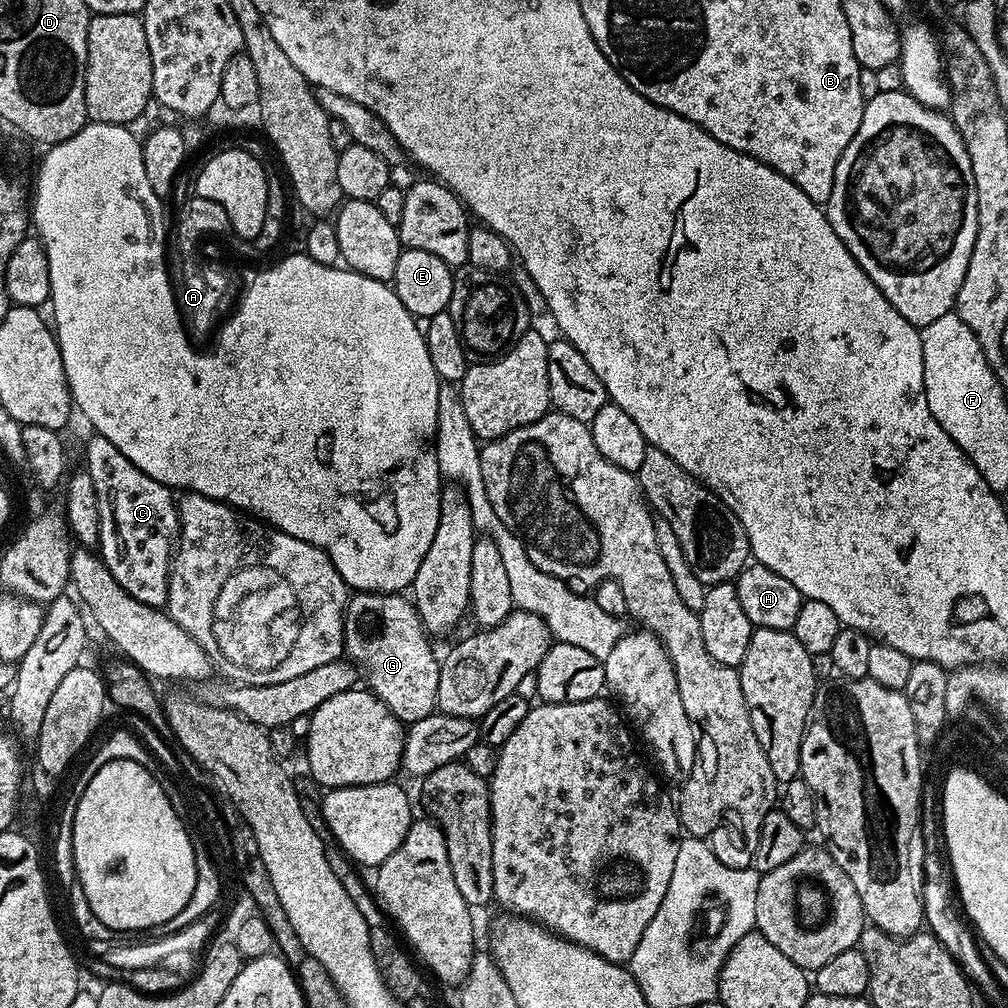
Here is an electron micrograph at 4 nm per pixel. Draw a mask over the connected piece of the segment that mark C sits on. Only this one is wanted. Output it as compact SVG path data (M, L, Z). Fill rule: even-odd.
M89 435L88 445L84 448L83 467L90 474L90 482L94 482L94 494L98 494L98 518L100 519L100 542L98 555L107 566L109 574L137 600L151 608L163 609L168 603L168 570L172 566L174 555L174 537L180 527L178 504L174 499L173 489L150 478L114 442L105 436Z

